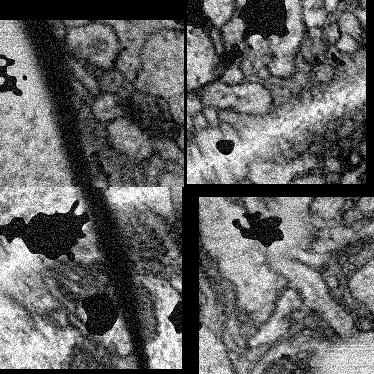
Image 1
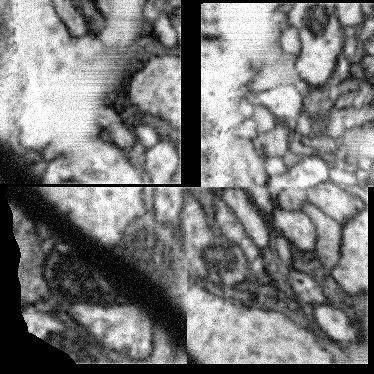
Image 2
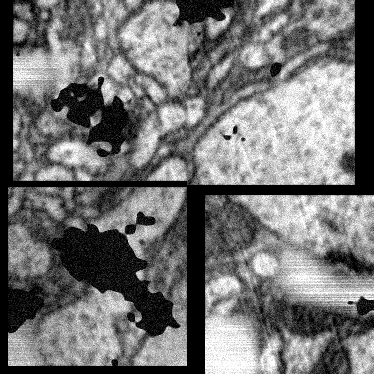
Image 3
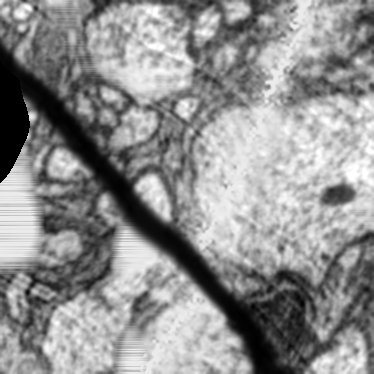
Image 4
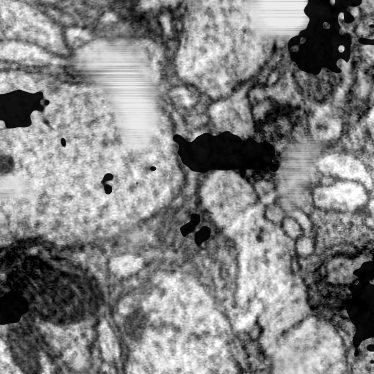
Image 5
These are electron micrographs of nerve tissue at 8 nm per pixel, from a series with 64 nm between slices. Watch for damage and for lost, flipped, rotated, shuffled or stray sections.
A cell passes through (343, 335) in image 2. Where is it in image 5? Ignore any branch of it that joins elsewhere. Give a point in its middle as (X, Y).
(182, 96)

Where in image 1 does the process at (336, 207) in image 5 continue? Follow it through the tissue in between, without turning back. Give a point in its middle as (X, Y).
(329, 206)

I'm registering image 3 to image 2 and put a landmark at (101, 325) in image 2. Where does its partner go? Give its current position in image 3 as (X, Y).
(313, 354)

